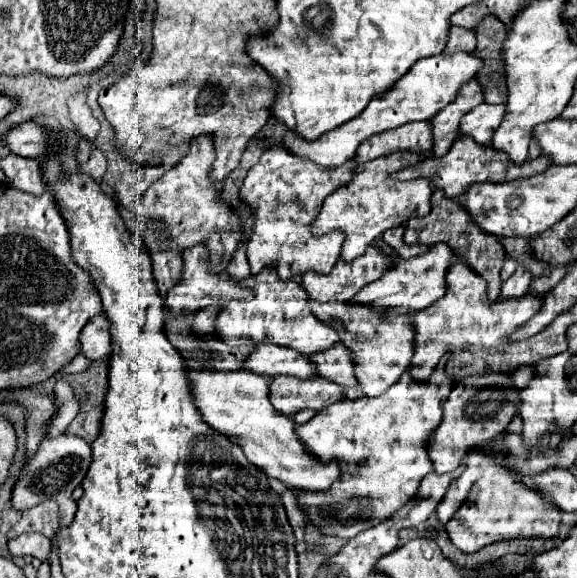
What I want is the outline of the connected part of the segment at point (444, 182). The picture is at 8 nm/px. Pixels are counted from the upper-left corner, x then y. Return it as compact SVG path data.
M457 137L445 157L439 157L439 159L427 157L419 163L421 177L429 179L449 199L457 197L461 191L465 191L473 183L481 183L481 181L505 183L505 181L515 181L515 179L523 179L523 177L541 173L543 169L547 169L547 157L537 157L533 161L525 161L523 165L513 165L505 153L499 153L485 145L475 145L471 137Z

